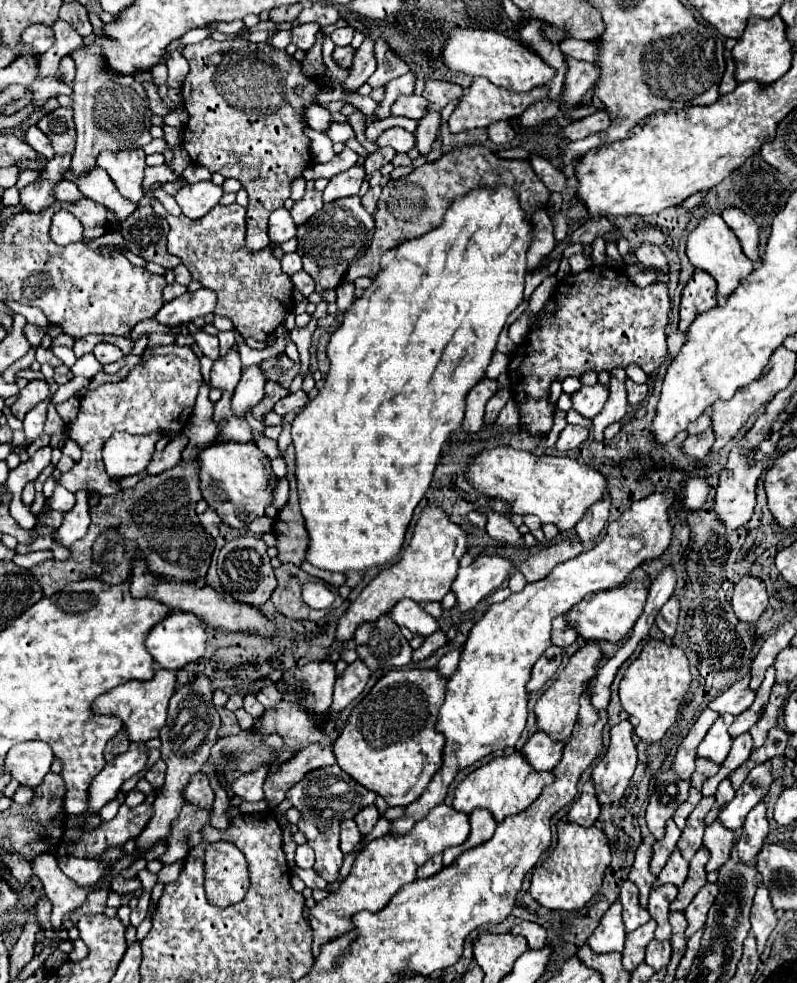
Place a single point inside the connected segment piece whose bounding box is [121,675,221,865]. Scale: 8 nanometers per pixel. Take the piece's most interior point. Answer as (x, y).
(192, 723)

